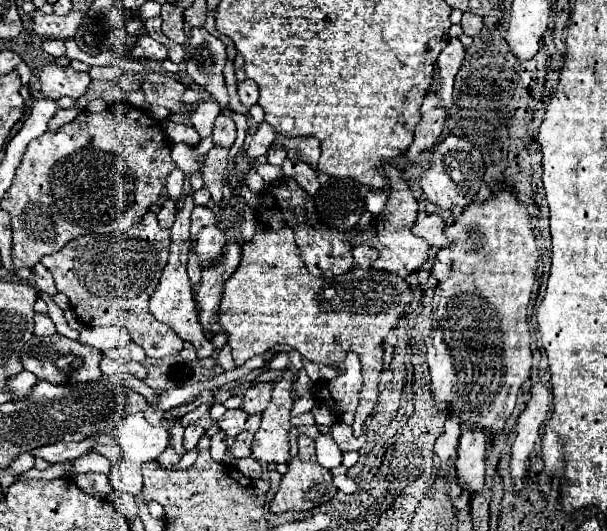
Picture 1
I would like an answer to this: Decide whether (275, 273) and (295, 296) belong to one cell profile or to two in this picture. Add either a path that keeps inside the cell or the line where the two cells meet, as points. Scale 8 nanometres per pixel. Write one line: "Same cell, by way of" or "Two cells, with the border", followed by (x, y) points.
Same cell, by way of (287, 297)

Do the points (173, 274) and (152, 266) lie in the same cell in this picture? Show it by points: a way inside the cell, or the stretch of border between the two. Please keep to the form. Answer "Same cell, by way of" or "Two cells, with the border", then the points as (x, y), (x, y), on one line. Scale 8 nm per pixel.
Two cells, with the border (170, 229), (169, 259), (163, 270), (159, 285), (151, 296), (149, 310), (159, 322), (164, 322), (174, 329), (184, 340), (184, 343)

